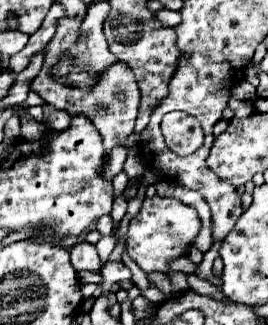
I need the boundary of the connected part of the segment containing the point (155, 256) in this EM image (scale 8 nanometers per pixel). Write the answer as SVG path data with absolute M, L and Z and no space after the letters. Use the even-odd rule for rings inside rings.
M168 197L144 199L140 213L130 221L126 251L140 265L142 271L168 271L168 261L186 253L188 245L200 231L200 217L194 207Z

